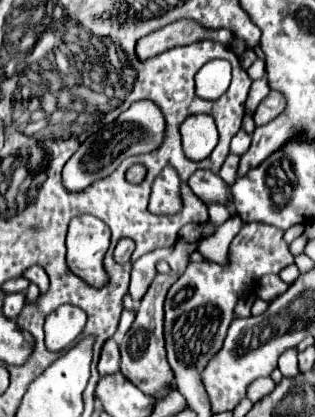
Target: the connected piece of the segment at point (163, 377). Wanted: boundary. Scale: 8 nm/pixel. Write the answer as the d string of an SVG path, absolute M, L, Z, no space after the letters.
M178 240L174 246L160 250L160 254L166 254L166 262L170 264L170 272L168 274L158 274L154 278L154 282L150 284L146 296L142 298L138 312L136 312L136 320L132 324L132 328L126 332L122 344L120 344L120 352L122 352L122 360L120 360L120 372L134 382L142 392L160 398L162 394L168 394L170 390L174 390L174 372L170 370L170 364L166 360L166 350L164 350L164 336L162 336L162 326L164 326L164 298L168 288L174 284L174 280L186 270L188 266L188 254L196 250L196 244L188 244L184 240Z

